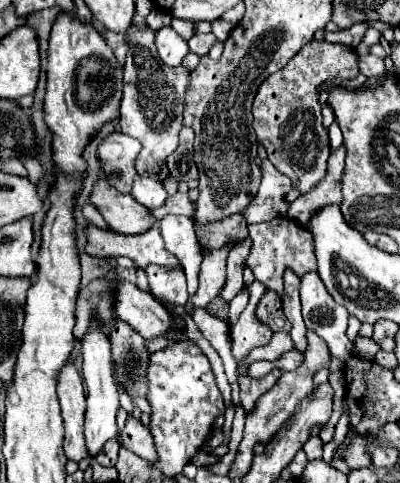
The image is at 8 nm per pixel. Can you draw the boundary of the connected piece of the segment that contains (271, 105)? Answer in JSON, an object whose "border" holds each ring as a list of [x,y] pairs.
{"border":[[[324,40],[308,42],[280,72],[268,76],[254,98],[254,130],[260,144],[268,152],[268,160],[286,174],[294,188],[306,194],[326,174],[330,156],[328,132],[322,126],[318,104],[318,86],[328,78],[356,78],[356,52],[344,44],[330,44]]]}

